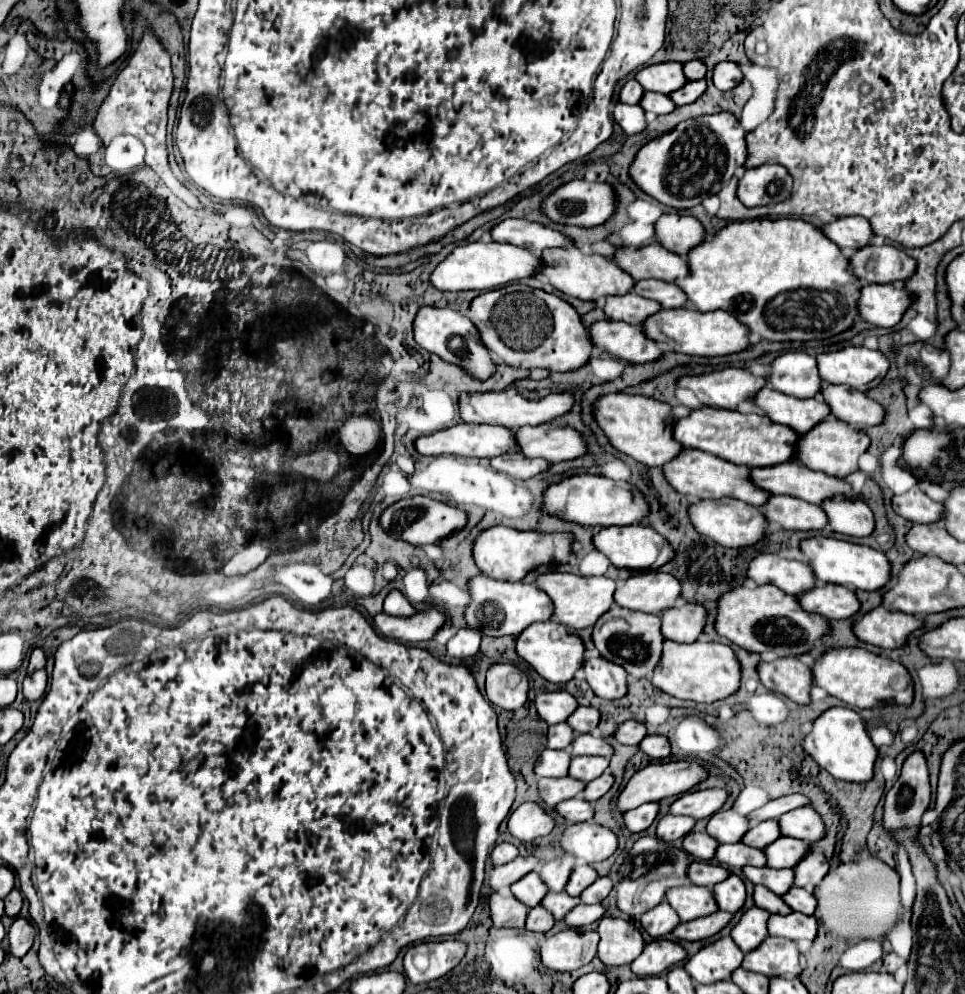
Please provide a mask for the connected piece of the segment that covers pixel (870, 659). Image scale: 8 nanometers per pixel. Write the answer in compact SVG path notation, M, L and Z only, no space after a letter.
M839 647L825 651L813 665L813 683L855 709L871 709L885 701L907 705L913 699L913 683L907 669L897 661L861 647Z

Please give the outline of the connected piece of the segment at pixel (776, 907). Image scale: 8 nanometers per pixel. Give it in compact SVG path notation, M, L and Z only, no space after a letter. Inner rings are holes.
M755 885L753 899L755 899L757 907L761 907L761 909L765 909L769 913L779 913L779 915L789 915L791 913L791 907L785 905L785 901L781 901L779 895L775 895L773 891L769 891L763 885Z

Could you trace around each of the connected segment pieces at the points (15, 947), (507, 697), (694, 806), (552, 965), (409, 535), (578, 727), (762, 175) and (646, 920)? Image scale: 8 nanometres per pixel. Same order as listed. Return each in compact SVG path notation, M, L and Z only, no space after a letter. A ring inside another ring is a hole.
M17 917L7 933L9 937L9 951L13 957L23 957L31 945L33 945L33 937L35 937L35 927L31 925L29 919L25 917Z
M497 663L489 667L485 695L493 705L507 711L515 711L525 705L527 691L529 679L517 667L507 663Z
M701 789L701 791L689 791L679 795L671 807L671 815L687 815L693 819L705 819L711 817L715 811L721 809L721 805L727 799L727 791L723 789Z
M565 929L553 937L549 937L541 947L543 965L551 971L575 971L587 965L599 945L597 931L579 931L579 929Z
M413 497L413 499L401 499L393 505L389 505L381 515L379 515L379 527L395 537L403 539L411 545L427 545L427 543L437 543L439 539L445 539L445 535L451 535L451 531L461 529L467 523L465 511L457 507L449 507L447 503L429 499L429 497Z
M577 707L573 711L573 715L569 715L567 723L577 733L589 733L599 723L599 711L593 709L593 707Z
M761 165L747 169L739 181L737 197L745 207L779 203L793 191L793 179L783 165Z
M667 901L659 903L657 907L653 907L651 911L647 911L645 915L641 915L641 927L651 935L651 937L665 937L669 933L673 933L673 927L677 927L679 917L675 915L675 911L671 909L671 905Z

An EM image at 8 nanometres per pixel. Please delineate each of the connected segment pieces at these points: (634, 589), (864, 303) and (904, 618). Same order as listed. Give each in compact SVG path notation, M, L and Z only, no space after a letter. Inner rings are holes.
M645 571L621 581L615 589L615 603L625 609L643 613L661 613L677 603L681 585L669 573Z
M865 285L861 287L861 297L857 299L857 311L861 319L877 327L895 327L909 307L909 295L905 289L895 289L891 285Z
M879 605L853 623L853 633L865 643L883 649L895 649L901 647L907 635L919 627L921 621L917 617L899 611L887 611L883 605Z

